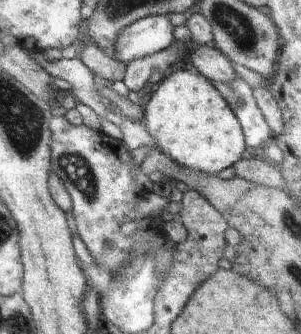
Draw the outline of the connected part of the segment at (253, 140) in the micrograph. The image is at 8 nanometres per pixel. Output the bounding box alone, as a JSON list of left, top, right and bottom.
[212,76,273,155]

